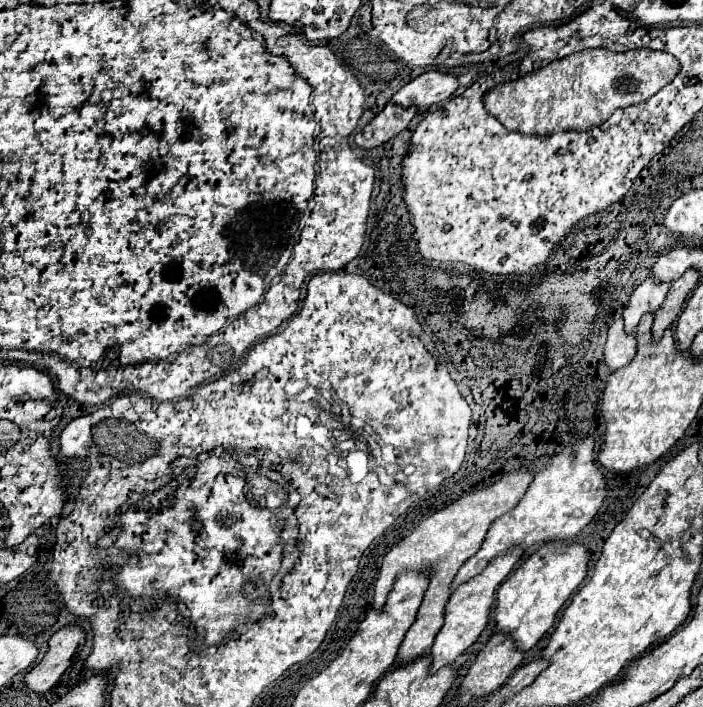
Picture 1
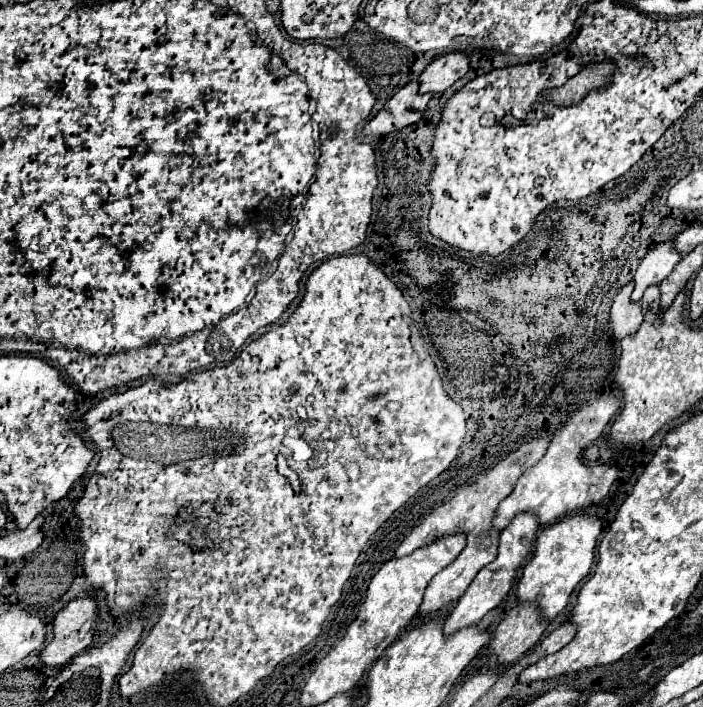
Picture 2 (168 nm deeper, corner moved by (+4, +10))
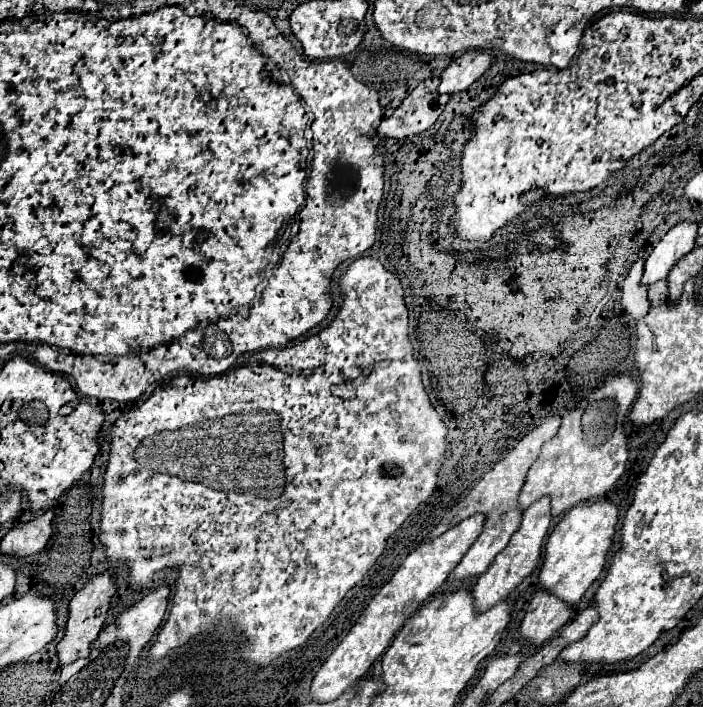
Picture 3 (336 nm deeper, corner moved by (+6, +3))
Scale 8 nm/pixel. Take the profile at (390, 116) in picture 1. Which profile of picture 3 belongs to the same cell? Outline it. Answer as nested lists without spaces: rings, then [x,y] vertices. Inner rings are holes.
[[[430,77],[416,89],[412,89],[412,93],[400,103],[400,107],[390,117],[382,119],[376,129],[378,137],[404,139],[408,135],[426,131],[438,119],[446,101],[450,99],[450,95],[438,95],[438,83],[438,77]]]

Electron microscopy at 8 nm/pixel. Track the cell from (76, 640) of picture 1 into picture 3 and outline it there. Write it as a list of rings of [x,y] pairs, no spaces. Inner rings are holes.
[[[108,573],[104,575],[96,575],[94,579],[90,579],[90,583],[86,587],[82,587],[70,601],[68,605],[68,621],[66,621],[66,631],[64,631],[64,637],[62,641],[56,645],[56,651],[58,651],[58,661],[60,665],[70,665],[72,661],[80,659],[80,657],[86,657],[90,653],[90,643],[96,641],[102,625],[104,625],[104,619],[106,619],[106,611],[110,607],[110,599],[114,595],[116,587],[114,587],[114,581]]]

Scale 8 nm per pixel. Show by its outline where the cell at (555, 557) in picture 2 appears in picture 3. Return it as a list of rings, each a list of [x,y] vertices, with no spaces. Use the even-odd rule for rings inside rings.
[[[608,501],[580,503],[574,509],[570,509],[564,515],[564,519],[554,527],[554,531],[546,541],[544,563],[538,575],[538,589],[550,591],[570,607],[576,605],[604,569],[616,521],[618,521],[618,507]]]

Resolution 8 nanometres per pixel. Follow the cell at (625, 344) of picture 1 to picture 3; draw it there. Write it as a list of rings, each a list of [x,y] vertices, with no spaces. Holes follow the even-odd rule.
[[[638,259],[624,285],[622,285],[622,309],[634,319],[640,321],[646,313],[648,313],[648,295],[646,295],[646,287],[640,285],[640,277],[642,277],[642,269],[644,269],[644,259]]]

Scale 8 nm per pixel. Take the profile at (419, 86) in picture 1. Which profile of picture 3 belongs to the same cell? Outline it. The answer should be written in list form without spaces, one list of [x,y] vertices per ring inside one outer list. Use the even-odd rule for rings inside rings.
[[[468,51],[460,57],[456,57],[440,77],[438,93],[458,93],[468,89],[476,79],[480,79],[486,69],[492,63],[490,53],[478,53],[478,51]]]

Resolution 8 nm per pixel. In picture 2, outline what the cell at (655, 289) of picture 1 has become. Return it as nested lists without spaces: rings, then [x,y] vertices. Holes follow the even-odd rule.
[[[674,238],[660,242],[654,250],[650,250],[634,274],[636,288],[632,292],[632,298],[638,302],[648,286],[660,284],[672,272],[680,258],[682,256],[678,254],[678,250],[674,250]]]

